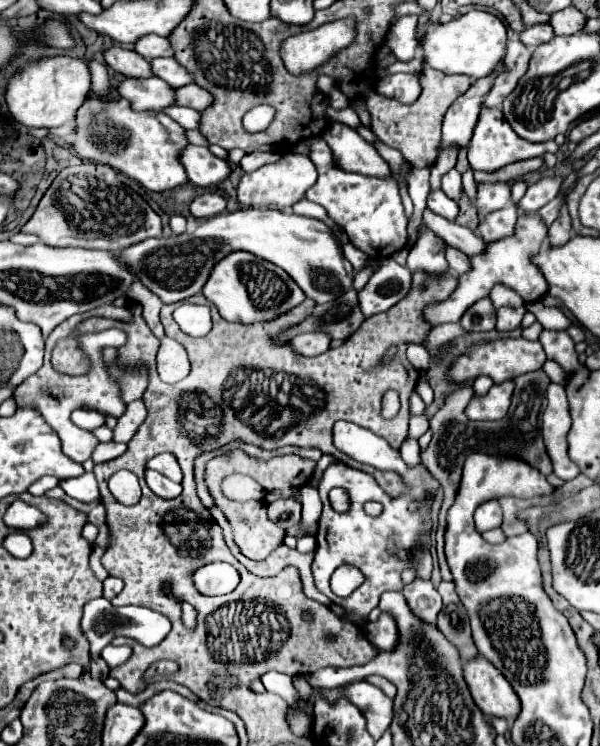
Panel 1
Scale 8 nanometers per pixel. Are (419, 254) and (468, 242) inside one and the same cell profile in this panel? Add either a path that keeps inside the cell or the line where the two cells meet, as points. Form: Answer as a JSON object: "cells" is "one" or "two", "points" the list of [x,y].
{"cells":"two","points":[[423,224],[430,227],[439,238],[445,239],[449,246]]}

